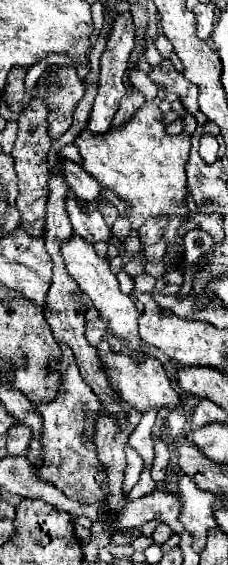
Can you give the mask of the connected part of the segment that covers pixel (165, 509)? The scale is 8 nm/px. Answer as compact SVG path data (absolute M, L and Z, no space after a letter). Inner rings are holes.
M155 489L153 493L127 503L125 509L117 517L111 519L111 523L117 531L121 531L121 529L131 529L131 527L141 529L143 523L159 519L161 523L169 525L175 535L181 535L181 531L185 529L179 523L179 513L181 513L181 501L177 501L173 493Z

